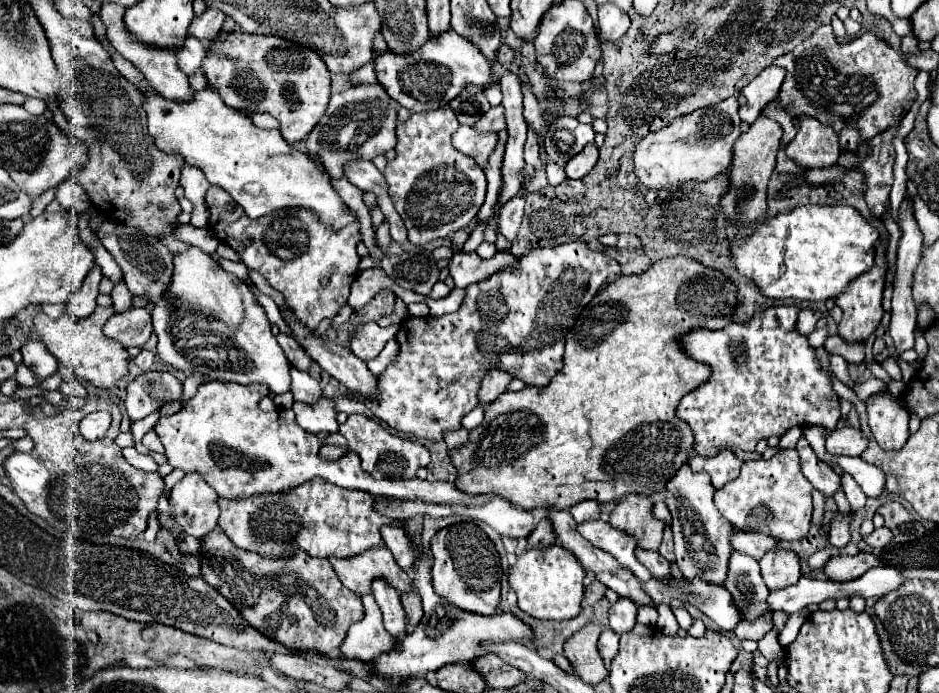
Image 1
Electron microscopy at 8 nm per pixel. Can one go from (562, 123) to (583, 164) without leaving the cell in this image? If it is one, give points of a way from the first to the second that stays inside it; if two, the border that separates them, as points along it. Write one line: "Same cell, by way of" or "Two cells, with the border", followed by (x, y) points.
Two cells, with the border (564, 167), (587, 144), (594, 142)

